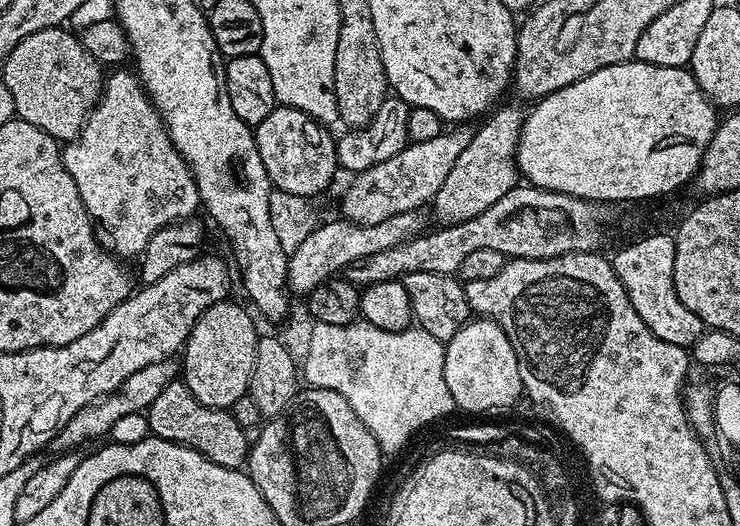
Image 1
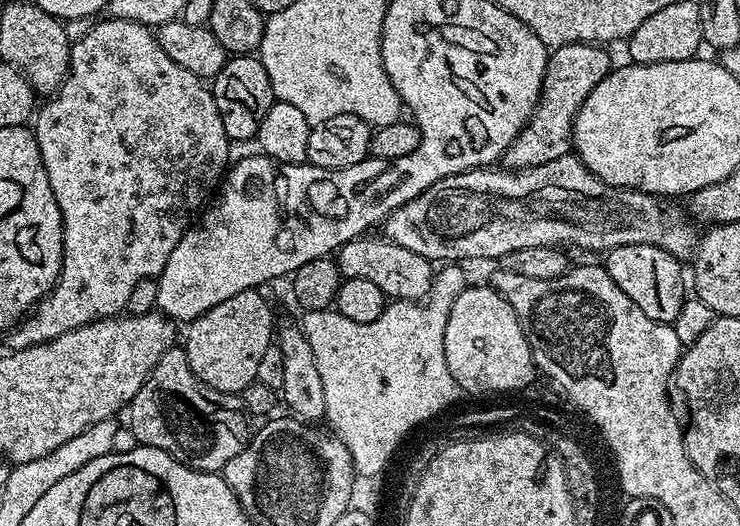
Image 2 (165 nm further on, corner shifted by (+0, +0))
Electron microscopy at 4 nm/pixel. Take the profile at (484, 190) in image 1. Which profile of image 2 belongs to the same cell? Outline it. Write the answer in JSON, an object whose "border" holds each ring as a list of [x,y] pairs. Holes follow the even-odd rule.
{"border":[[[567,44],[551,49],[546,62],[544,85],[528,124],[518,134],[516,141],[504,151],[502,164],[505,169],[519,170],[554,162],[554,158],[569,155],[572,145],[572,124],[578,110],[586,102],[590,90],[613,71],[614,63],[608,57],[609,49],[598,44]]]}

